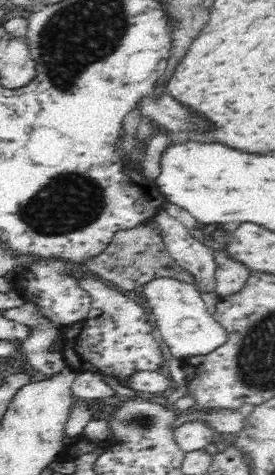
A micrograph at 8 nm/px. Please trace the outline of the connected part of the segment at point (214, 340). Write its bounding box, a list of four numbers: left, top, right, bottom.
[141,278,228,357]

